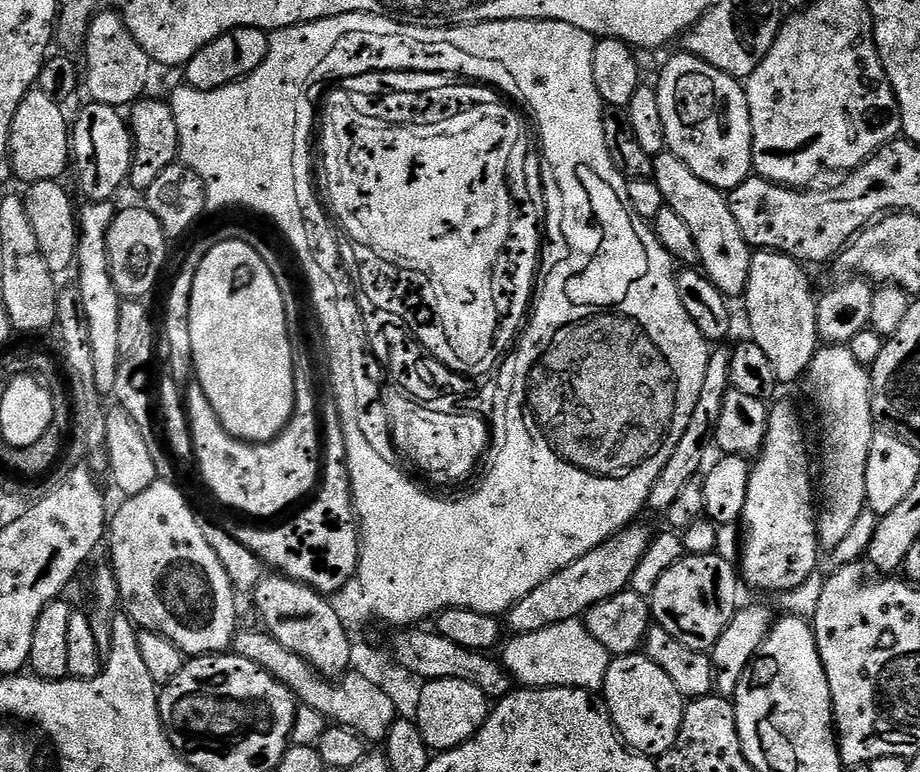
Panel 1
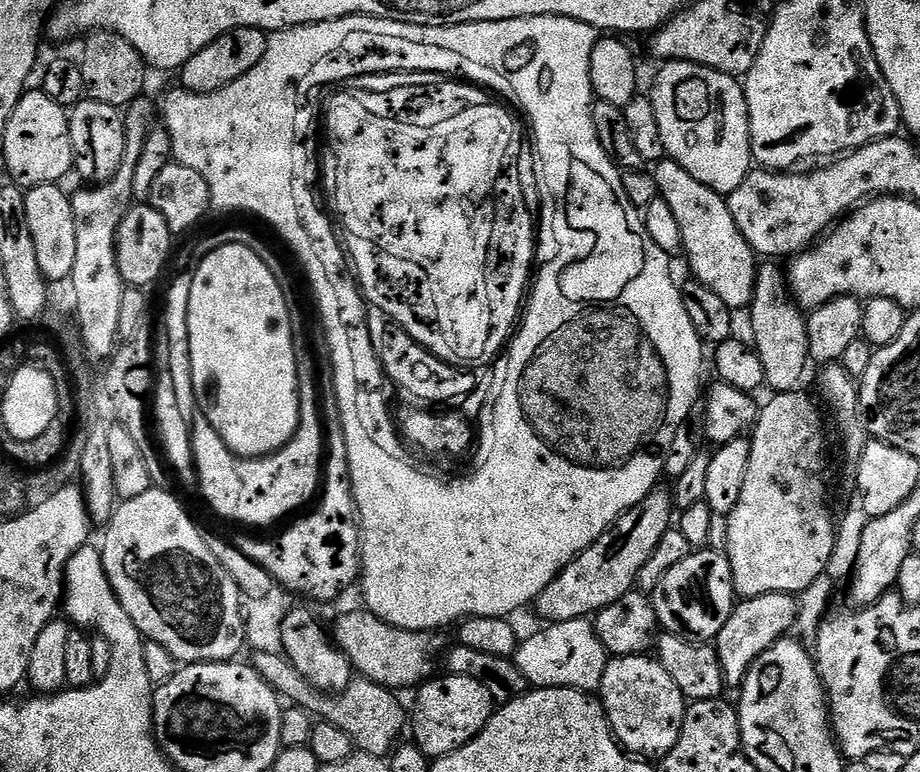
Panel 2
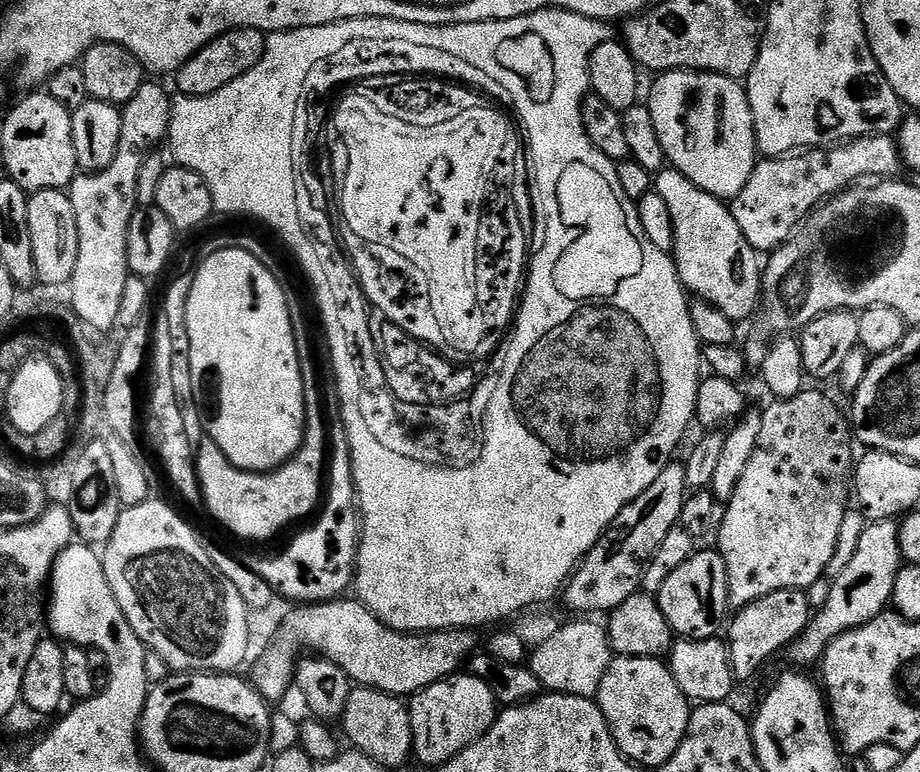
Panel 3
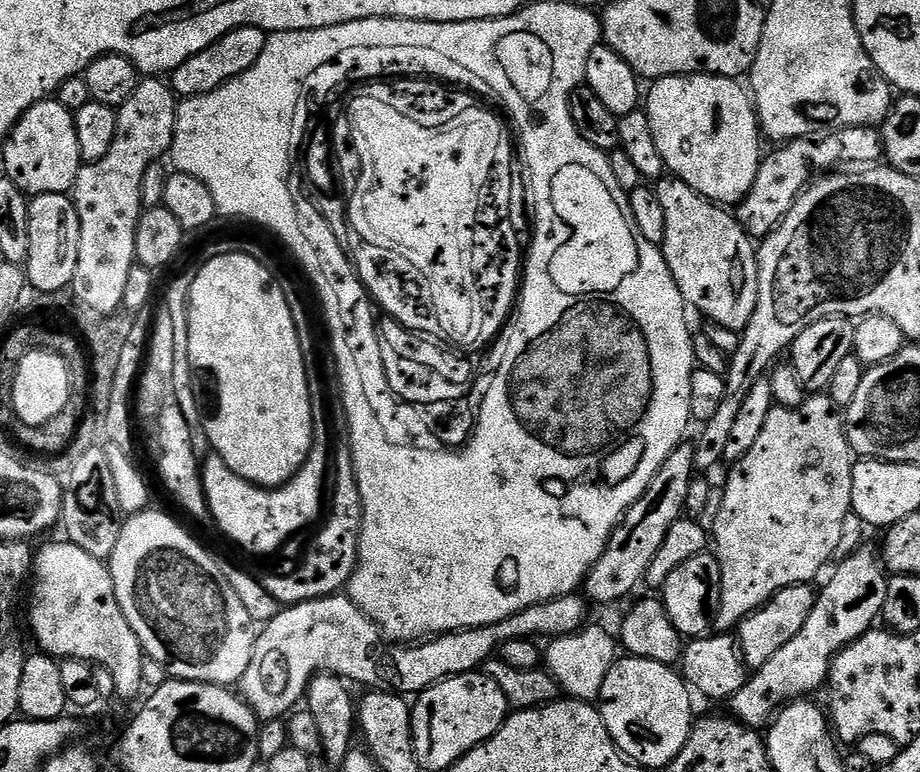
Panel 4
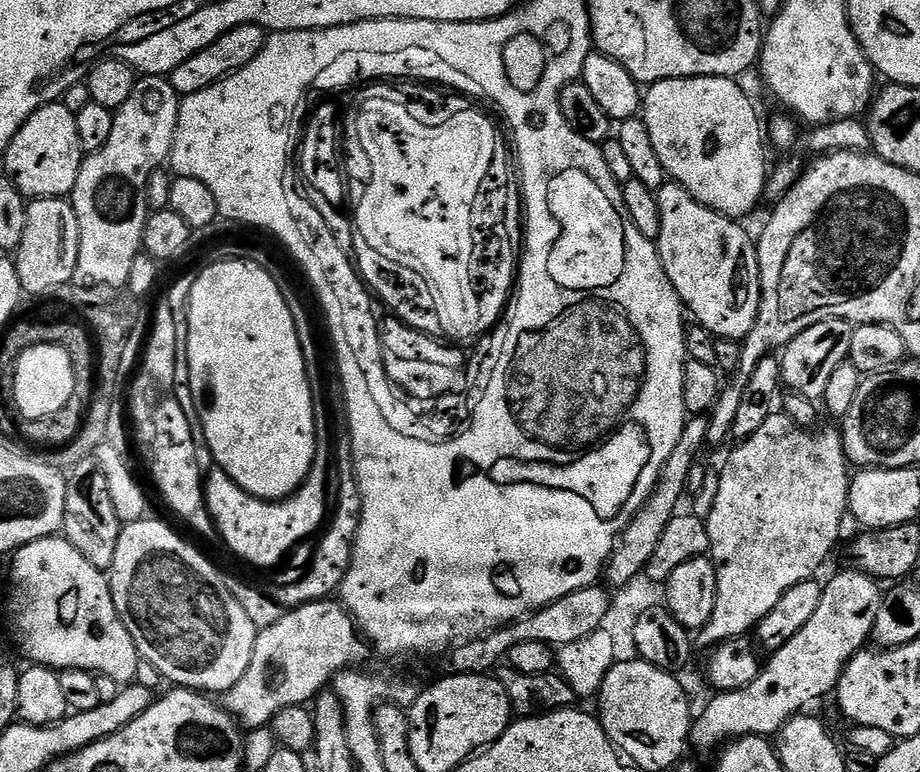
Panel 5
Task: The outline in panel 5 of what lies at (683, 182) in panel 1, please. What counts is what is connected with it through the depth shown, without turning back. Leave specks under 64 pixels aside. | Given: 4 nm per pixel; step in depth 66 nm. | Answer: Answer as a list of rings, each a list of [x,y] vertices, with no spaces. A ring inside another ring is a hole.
[[[669,182],[662,185],[662,187],[656,191],[656,201],[658,202],[658,210],[662,214],[662,230],[658,234],[658,238],[654,241],[656,252],[660,255],[660,261],[666,270],[666,278],[670,278],[674,290],[680,295],[681,304],[683,304],[685,309],[690,313],[691,319],[693,316],[693,318],[696,319],[693,321],[695,321],[699,327],[712,333],[713,337],[722,340],[743,342],[750,334],[752,327],[756,324],[758,310],[760,309],[760,271],[758,270],[758,258],[756,257],[756,245],[753,237],[748,237],[747,230],[740,225],[743,223],[737,222],[733,217],[724,216],[721,212],[715,212],[706,206],[702,206],[681,184]]]

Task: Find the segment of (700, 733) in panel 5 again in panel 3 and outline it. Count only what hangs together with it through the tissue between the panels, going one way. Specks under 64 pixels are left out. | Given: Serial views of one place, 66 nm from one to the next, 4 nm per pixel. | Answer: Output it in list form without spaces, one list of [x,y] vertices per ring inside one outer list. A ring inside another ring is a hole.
[[[873,520],[865,523],[852,557],[844,564],[844,569],[836,576],[832,589],[827,589],[824,605],[815,609],[814,615],[804,635],[799,636],[790,646],[793,665],[819,665],[830,642],[842,634],[857,628],[879,616],[891,605],[894,578],[900,573],[900,526],[896,520]]]

